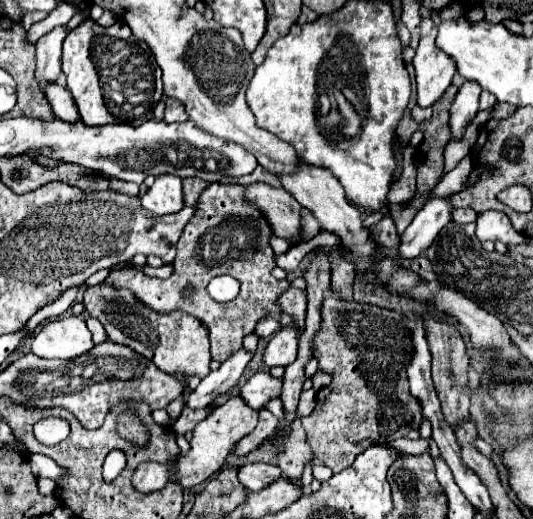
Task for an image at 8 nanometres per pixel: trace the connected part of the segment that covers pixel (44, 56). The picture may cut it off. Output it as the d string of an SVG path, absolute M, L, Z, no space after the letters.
M59 26L49 34L41 36L35 44L37 58L35 58L35 80L39 86L55 82L61 74L61 44L67 36L67 28Z

